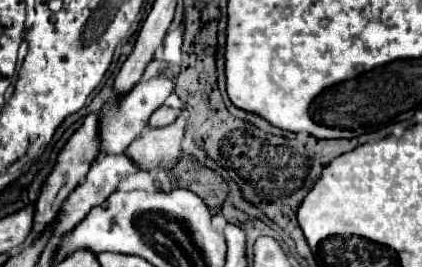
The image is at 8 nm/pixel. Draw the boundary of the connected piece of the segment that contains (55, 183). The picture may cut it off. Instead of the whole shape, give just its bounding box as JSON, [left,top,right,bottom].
[32,113,100,237]

